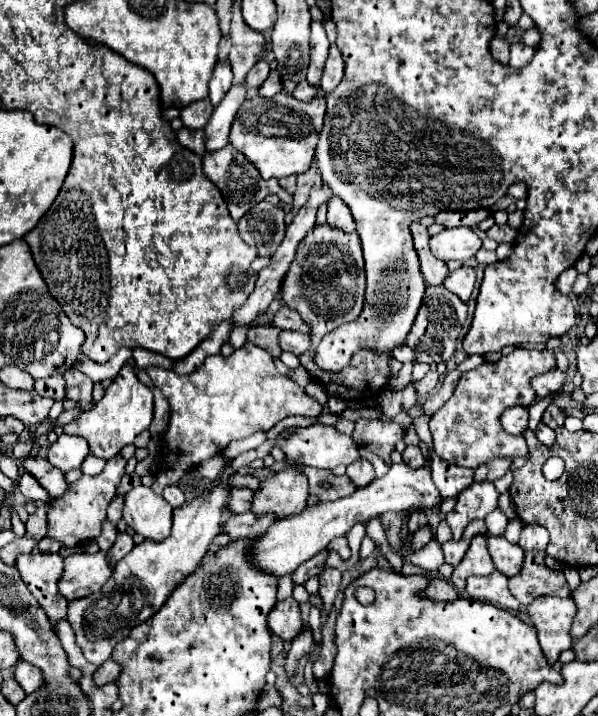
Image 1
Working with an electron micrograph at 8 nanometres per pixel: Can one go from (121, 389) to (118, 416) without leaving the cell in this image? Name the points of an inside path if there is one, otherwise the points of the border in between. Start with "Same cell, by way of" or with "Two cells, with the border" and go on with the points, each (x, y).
Same cell, by way of (116, 402)

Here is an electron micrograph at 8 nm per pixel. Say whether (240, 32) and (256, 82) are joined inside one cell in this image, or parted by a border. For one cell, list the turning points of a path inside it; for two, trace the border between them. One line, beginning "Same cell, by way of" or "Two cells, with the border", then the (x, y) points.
Two cells, with the border (245, 83), (247, 73), (261, 59), (263, 59)

